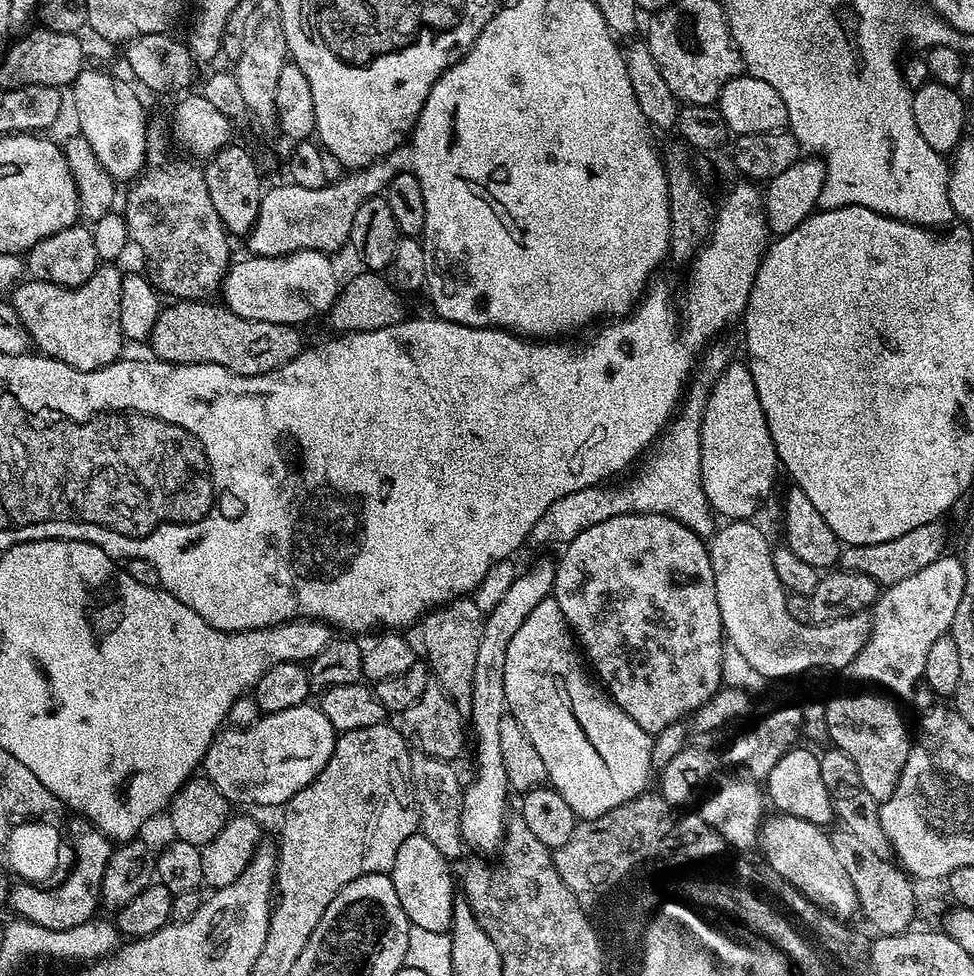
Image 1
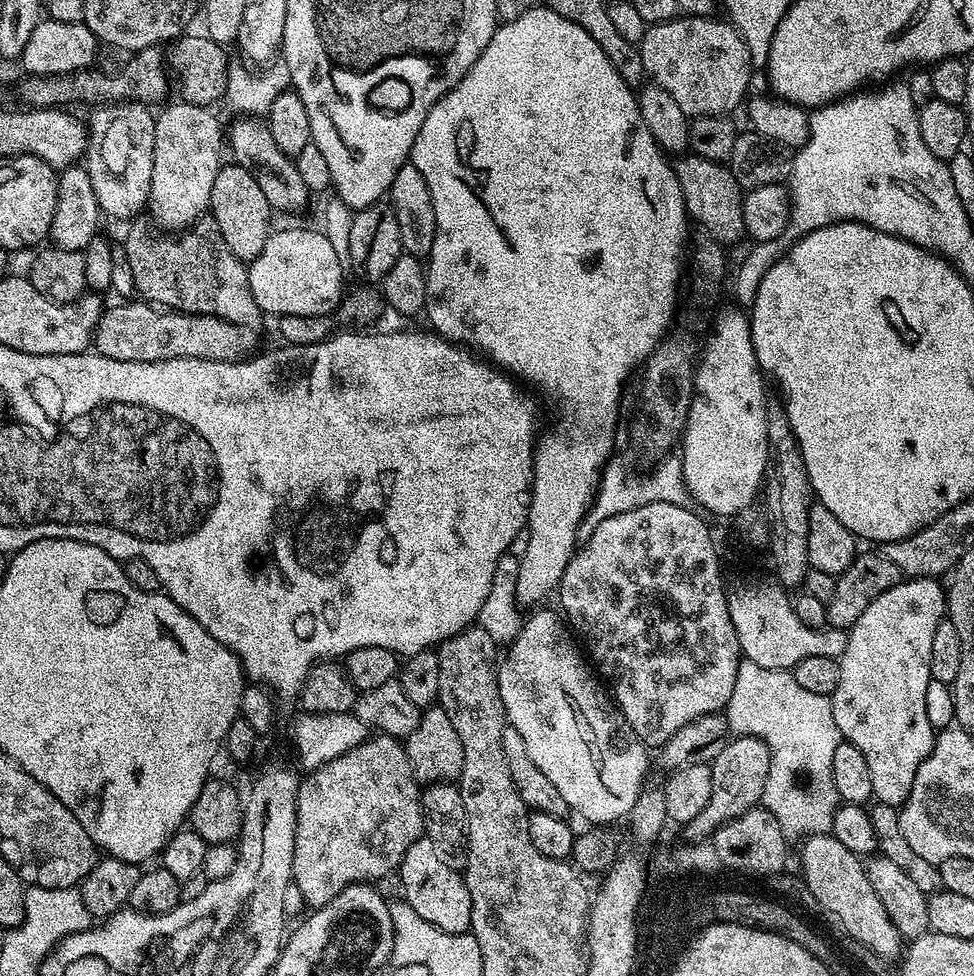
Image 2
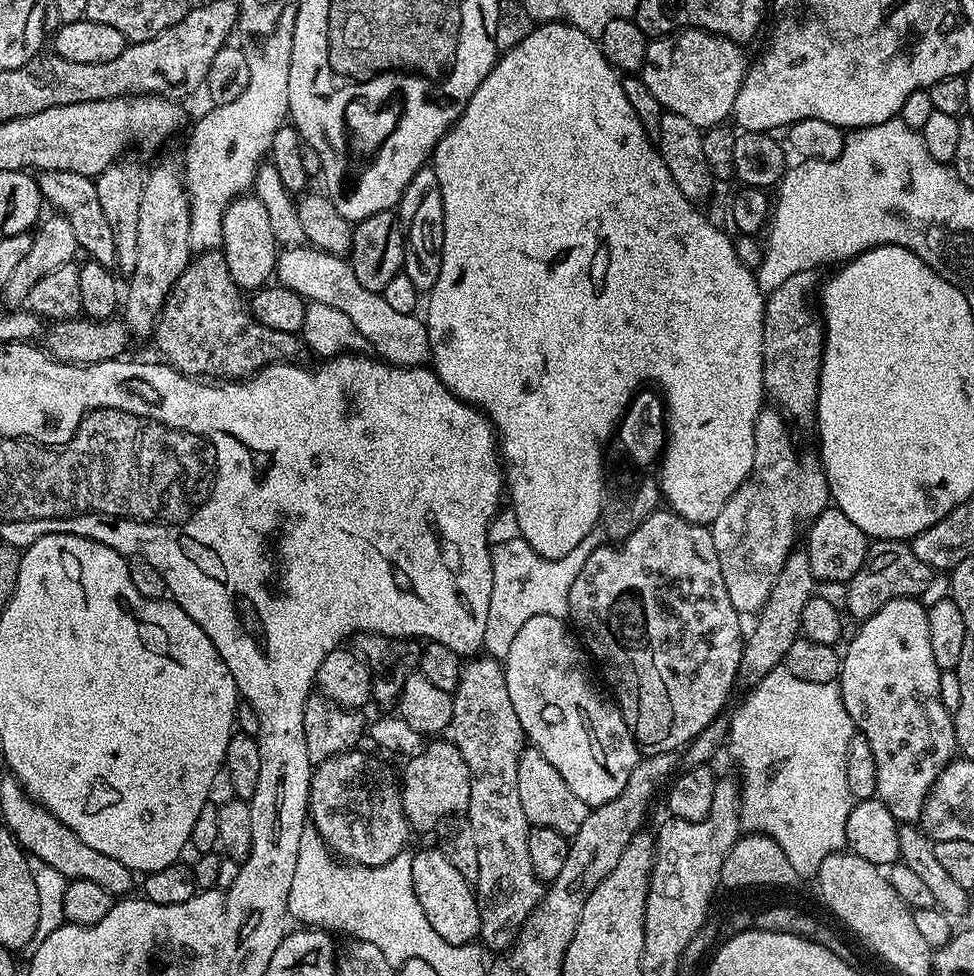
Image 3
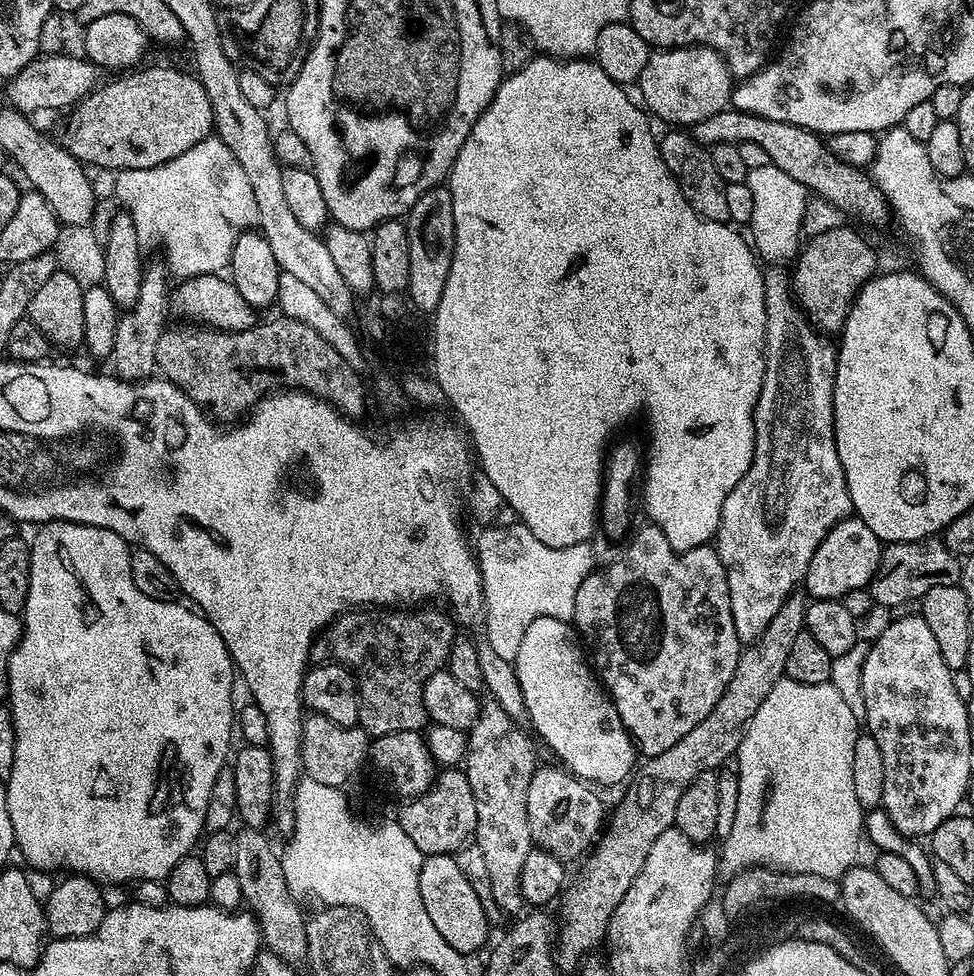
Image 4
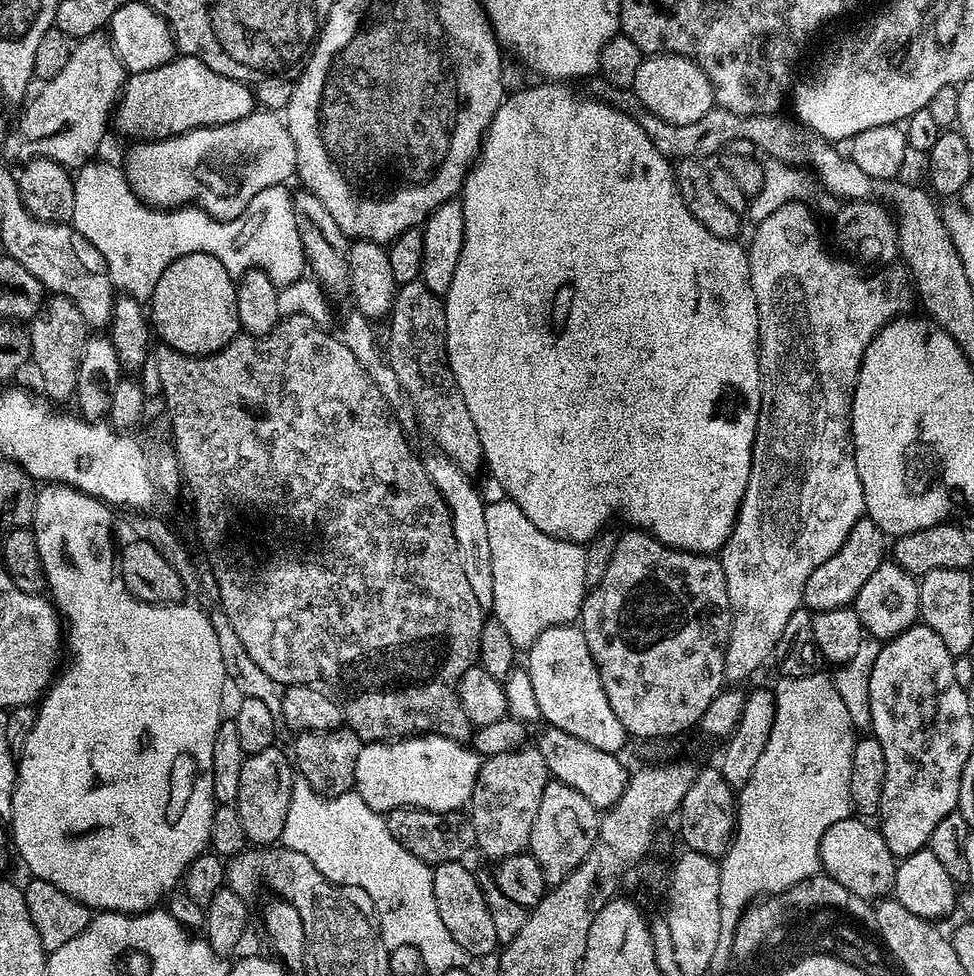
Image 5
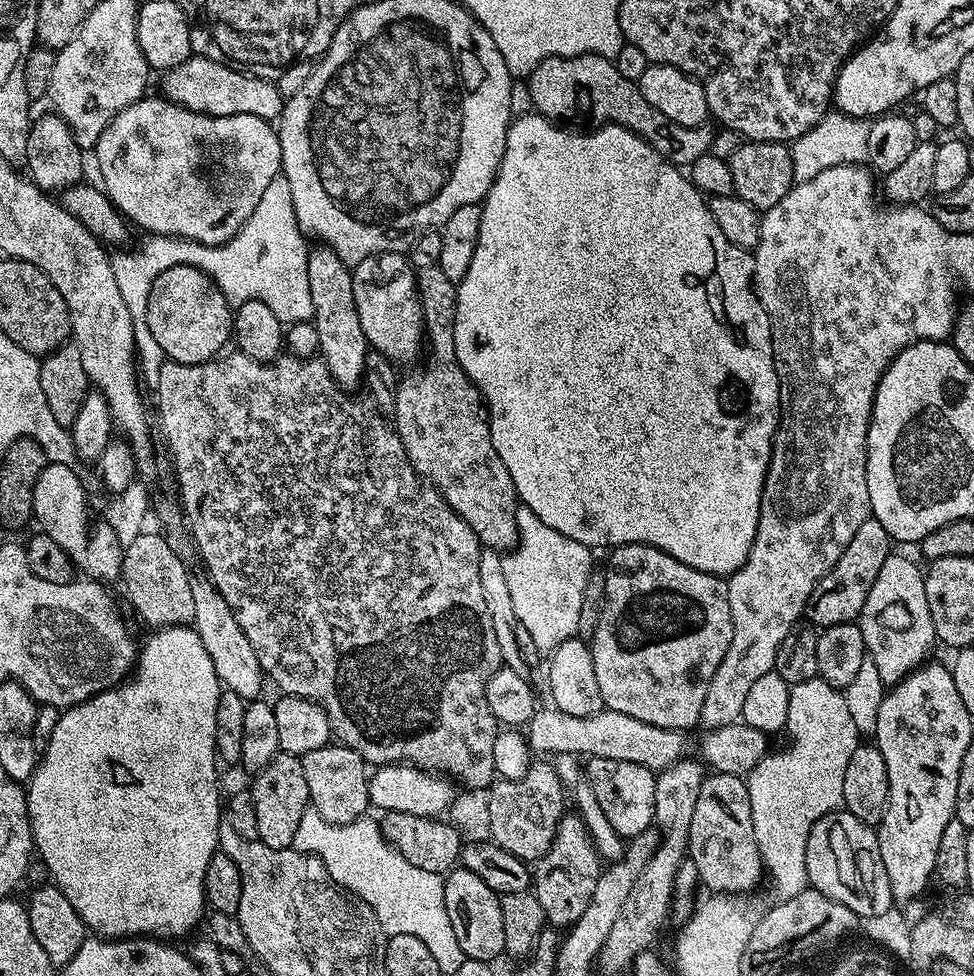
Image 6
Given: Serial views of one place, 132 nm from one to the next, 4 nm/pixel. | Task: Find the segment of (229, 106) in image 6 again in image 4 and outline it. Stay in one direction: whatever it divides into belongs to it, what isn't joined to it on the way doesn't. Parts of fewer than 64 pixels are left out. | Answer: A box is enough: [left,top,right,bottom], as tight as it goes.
[62,68,214,170]

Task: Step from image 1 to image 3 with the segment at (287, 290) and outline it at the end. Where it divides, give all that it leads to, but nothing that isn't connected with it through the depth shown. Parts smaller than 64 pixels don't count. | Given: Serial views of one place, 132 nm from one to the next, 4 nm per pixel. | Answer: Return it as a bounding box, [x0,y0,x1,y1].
[276,244,431,368]

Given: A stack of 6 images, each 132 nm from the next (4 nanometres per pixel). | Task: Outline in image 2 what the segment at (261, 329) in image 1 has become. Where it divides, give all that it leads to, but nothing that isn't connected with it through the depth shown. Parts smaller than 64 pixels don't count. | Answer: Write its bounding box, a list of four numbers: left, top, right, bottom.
[92,301,256,362]

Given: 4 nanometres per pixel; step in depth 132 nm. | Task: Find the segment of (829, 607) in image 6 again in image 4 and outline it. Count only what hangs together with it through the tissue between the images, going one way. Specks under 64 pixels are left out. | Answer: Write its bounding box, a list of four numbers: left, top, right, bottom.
[802,518,882,600]

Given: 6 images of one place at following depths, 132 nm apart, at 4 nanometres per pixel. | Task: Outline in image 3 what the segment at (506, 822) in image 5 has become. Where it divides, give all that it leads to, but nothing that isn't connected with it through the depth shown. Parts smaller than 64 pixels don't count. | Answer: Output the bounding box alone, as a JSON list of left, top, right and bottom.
[450,655,546,950]

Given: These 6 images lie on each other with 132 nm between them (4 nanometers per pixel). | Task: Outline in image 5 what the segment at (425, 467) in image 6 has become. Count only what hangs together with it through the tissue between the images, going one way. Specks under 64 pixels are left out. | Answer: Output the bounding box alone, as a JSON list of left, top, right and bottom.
[386,279,484,474]

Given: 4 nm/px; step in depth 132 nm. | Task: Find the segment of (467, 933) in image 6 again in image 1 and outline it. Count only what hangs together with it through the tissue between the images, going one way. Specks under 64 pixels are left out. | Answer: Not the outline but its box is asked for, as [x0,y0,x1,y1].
[390,834,458,932]

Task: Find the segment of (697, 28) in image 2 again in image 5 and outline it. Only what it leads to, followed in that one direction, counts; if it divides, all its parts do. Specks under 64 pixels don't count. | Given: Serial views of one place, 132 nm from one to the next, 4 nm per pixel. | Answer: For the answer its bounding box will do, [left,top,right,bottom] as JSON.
[631,55,714,126]

